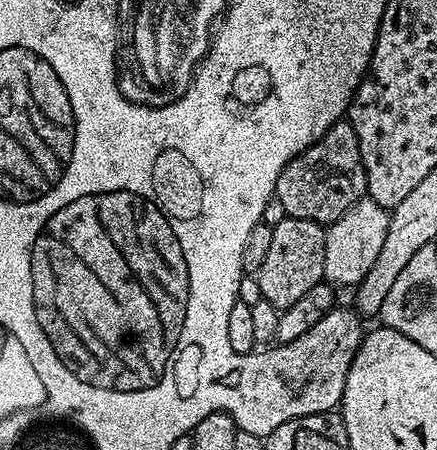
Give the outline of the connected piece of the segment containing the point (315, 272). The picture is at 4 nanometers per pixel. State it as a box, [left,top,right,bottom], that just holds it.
[255,217,327,312]

